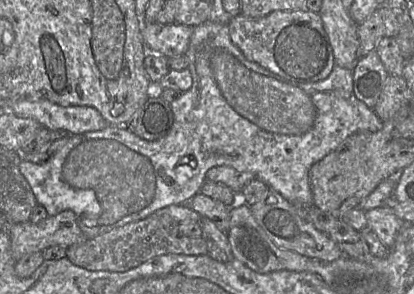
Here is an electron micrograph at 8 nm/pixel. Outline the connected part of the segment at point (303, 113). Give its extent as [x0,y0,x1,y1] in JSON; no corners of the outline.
[19,20,383,240]

